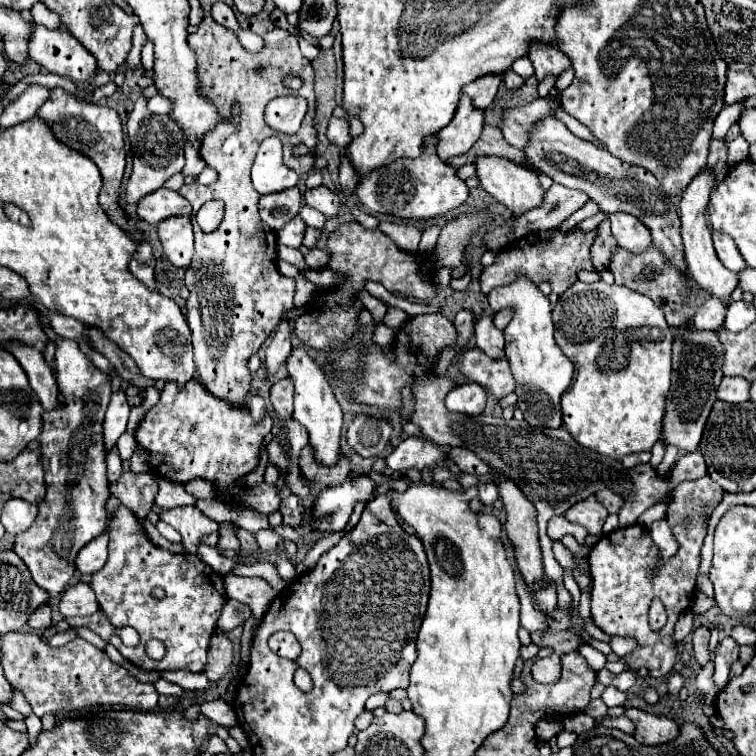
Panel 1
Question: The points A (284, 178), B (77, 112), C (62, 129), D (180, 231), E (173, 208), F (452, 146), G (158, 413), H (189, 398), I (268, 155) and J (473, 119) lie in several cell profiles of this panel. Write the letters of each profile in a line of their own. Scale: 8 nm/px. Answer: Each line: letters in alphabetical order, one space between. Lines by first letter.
A I
B C
D
E
F J
G H

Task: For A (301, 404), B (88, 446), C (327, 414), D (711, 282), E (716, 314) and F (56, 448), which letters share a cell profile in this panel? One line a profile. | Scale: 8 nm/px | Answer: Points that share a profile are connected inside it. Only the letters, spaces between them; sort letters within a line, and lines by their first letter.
A C
B F
D
E

